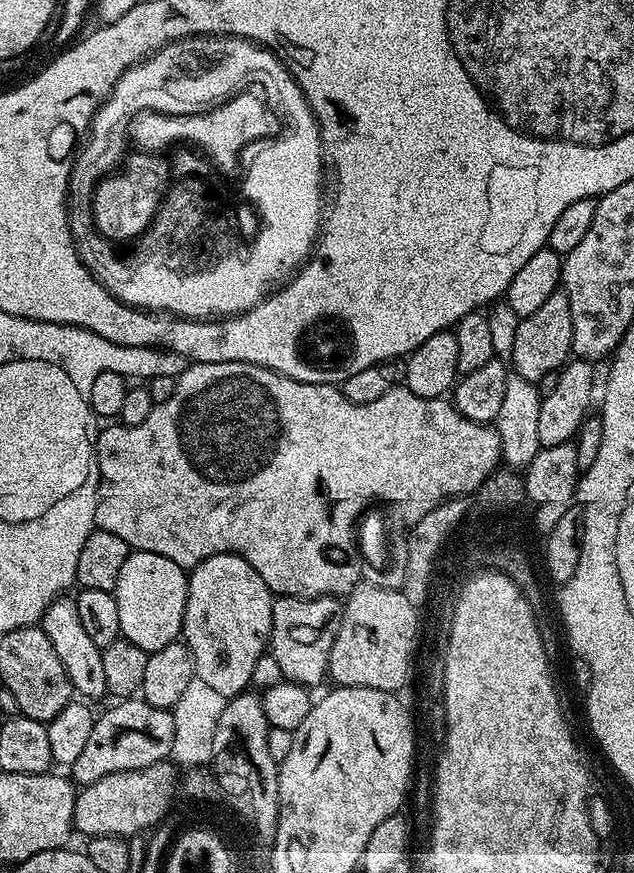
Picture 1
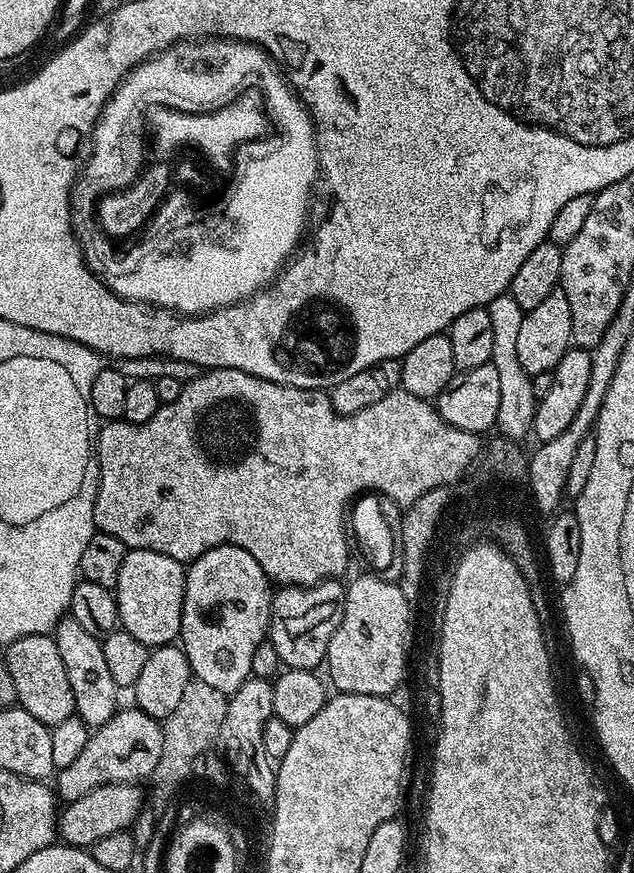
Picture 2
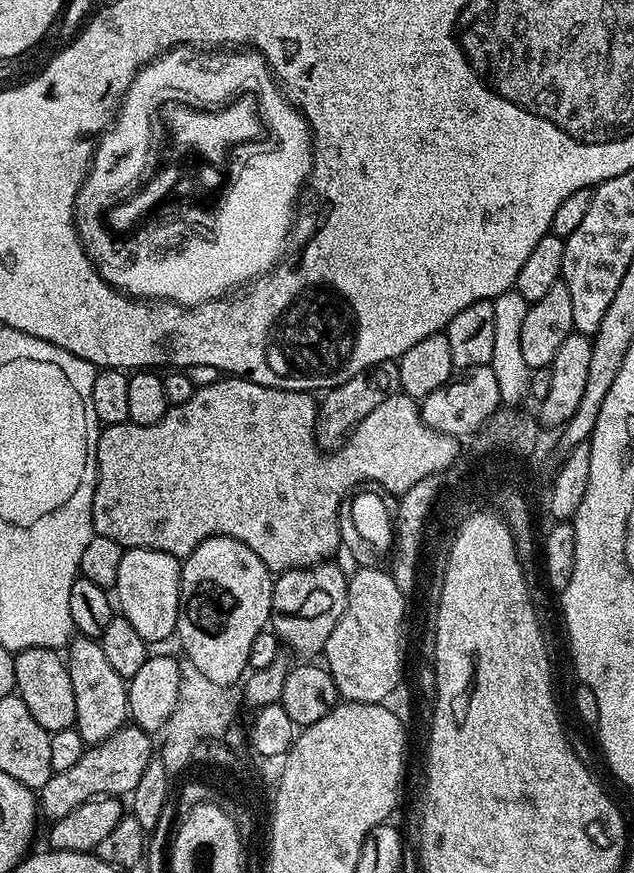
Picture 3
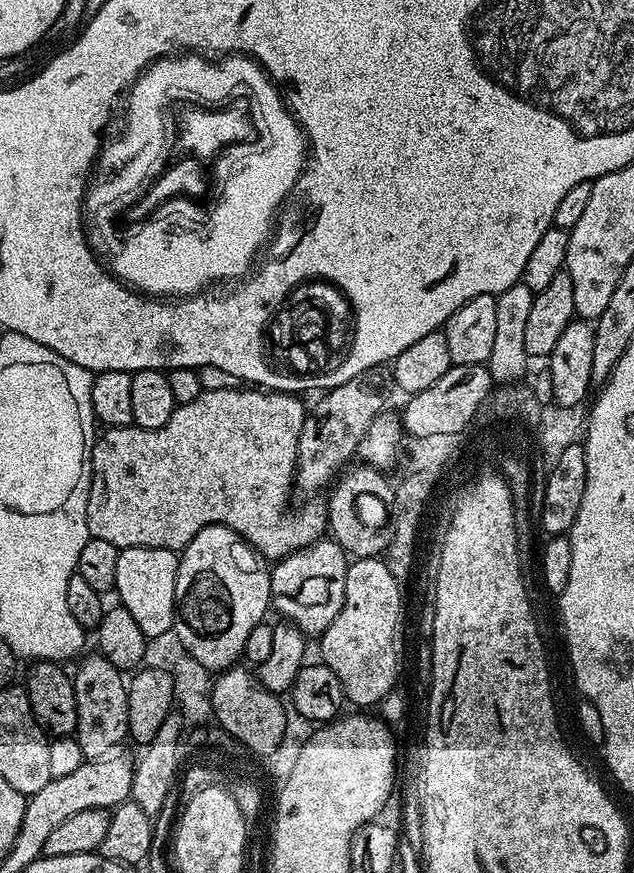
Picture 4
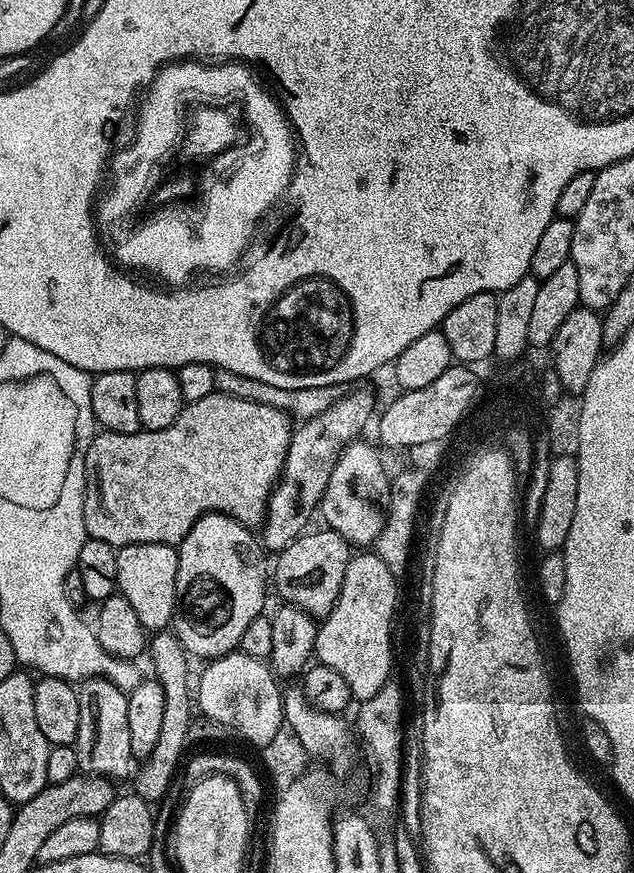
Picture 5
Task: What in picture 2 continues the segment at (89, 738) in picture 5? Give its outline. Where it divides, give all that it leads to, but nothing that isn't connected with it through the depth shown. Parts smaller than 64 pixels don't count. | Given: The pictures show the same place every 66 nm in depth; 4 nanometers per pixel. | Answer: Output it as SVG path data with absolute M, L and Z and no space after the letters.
M71 614L61 616L54 629L54 639L58 646L58 654L66 666L66 675L70 678L70 690L74 690L76 703L75 715L80 717L89 729L101 728L118 710L116 695L118 689L110 669L106 666L106 654L102 640L88 634L85 627L80 626Z

